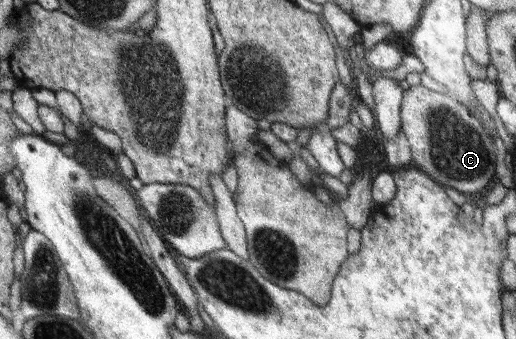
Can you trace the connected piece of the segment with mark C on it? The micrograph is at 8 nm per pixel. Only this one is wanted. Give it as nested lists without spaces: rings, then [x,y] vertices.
[[[421,85],[403,91],[400,106],[400,128],[409,144],[412,166],[442,186],[459,193],[479,193],[493,180],[495,148],[485,136],[481,124],[453,96],[438,93]]]

